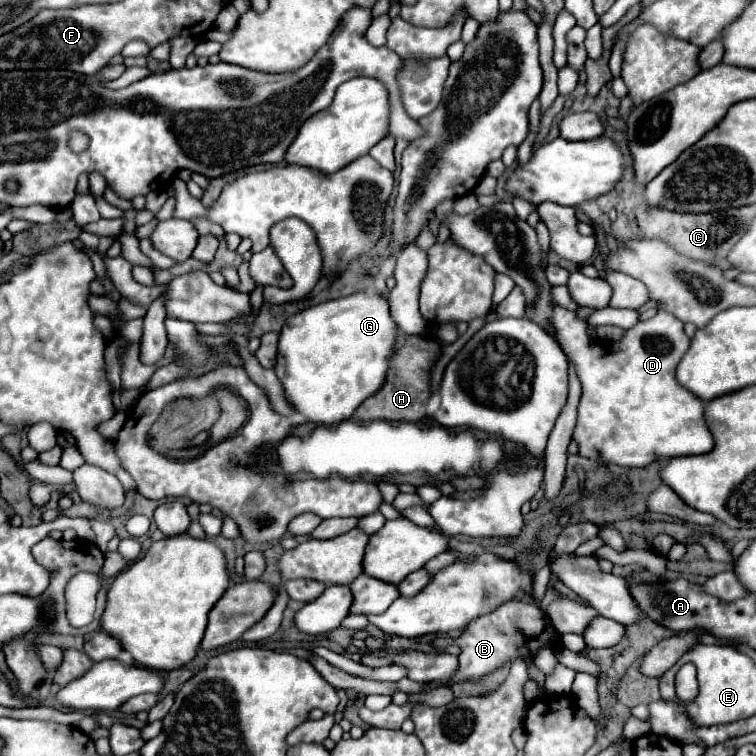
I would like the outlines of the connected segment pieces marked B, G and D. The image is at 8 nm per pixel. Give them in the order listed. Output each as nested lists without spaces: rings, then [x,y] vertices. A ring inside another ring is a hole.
[[[505,602],[503,606],[499,606],[495,612],[481,616],[477,620],[473,620],[471,624],[465,626],[465,630],[461,632],[459,638],[455,638],[455,644],[461,648],[459,654],[459,680],[467,678],[467,676],[475,676],[475,674],[491,674],[495,670],[499,670],[501,666],[505,666],[507,662],[513,662],[513,658],[523,658],[527,662],[527,670],[529,670],[529,678],[533,682],[537,682],[539,686],[539,696],[545,696],[545,674],[535,666],[535,656],[541,648],[551,648],[557,650],[559,646],[559,634],[551,624],[551,618],[547,618],[547,614],[537,606],[537,604],[527,604],[527,602]],[[549,632],[551,634],[551,644],[535,644],[529,646],[529,642],[533,642],[539,634]]]
[[[357,292],[345,298],[329,300],[311,308],[305,308],[293,316],[287,318],[277,344],[277,358],[275,358],[275,372],[283,386],[287,402],[309,422],[315,424],[339,424],[343,420],[349,420],[355,408],[371,396],[375,390],[379,390],[385,382],[387,372],[387,358],[397,348],[395,336],[399,328],[389,316],[389,304],[387,298],[381,294],[367,294]]]
[[[553,304],[551,334],[561,344],[563,352],[575,366],[583,394],[577,406],[577,426],[573,440],[579,446],[579,454],[599,464],[617,464],[625,468],[641,468],[659,456],[691,456],[705,454],[713,448],[713,438],[703,422],[703,402],[689,390],[683,390],[675,380],[675,366],[689,348],[689,338],[683,332],[679,318],[667,310],[659,310],[651,320],[637,322],[613,344],[597,342],[587,334],[587,322],[559,304]]]

